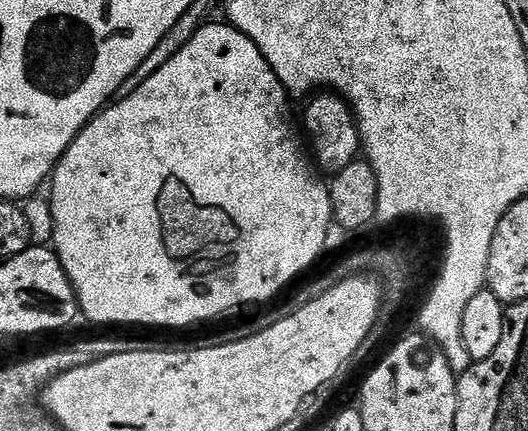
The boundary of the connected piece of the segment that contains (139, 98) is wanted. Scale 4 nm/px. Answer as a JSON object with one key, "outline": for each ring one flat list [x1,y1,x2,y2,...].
{"outline":[[207,22,201,27,192,37,192,41,188,41,188,45,184,45,184,49,180,49,180,53,176,53,176,57,172,57,172,61,168,61,160,69,156,69,156,73,152,73,152,77,148,77,148,81,144,81,144,85,140,85,140,89,136,89,136,93,103,107,90,120,89,125,74,138,72,145,62,154,52,172,52,182,49,184,51,187,48,192,52,221,54,222,52,249,57,253,60,265,64,265,64,273,68,273,68,281,74,287,81,314,85,318,87,315,94,323,143,323,146,327,190,327,193,323,214,319,217,315,224,314,225,311,234,311,237,307,246,307,249,303,262,303,265,299,272,298,281,287,288,286,301,271,308,270,321,257,322,250,326,247,326,238,330,235,330,227,332,228,334,218,330,189,327,180,325,178,322,180,323,176,316,170,315,164,304,146,304,139,299,128,298,131,294,128,294,119,290,116,291,96,284,89,280,77,276,77,276,73,272,73,272,65,268,65,264,53,260,53,260,49,256,49,256,41,252,41,252,37,240,33,240,29,230,26,229,22,214,22]]}

